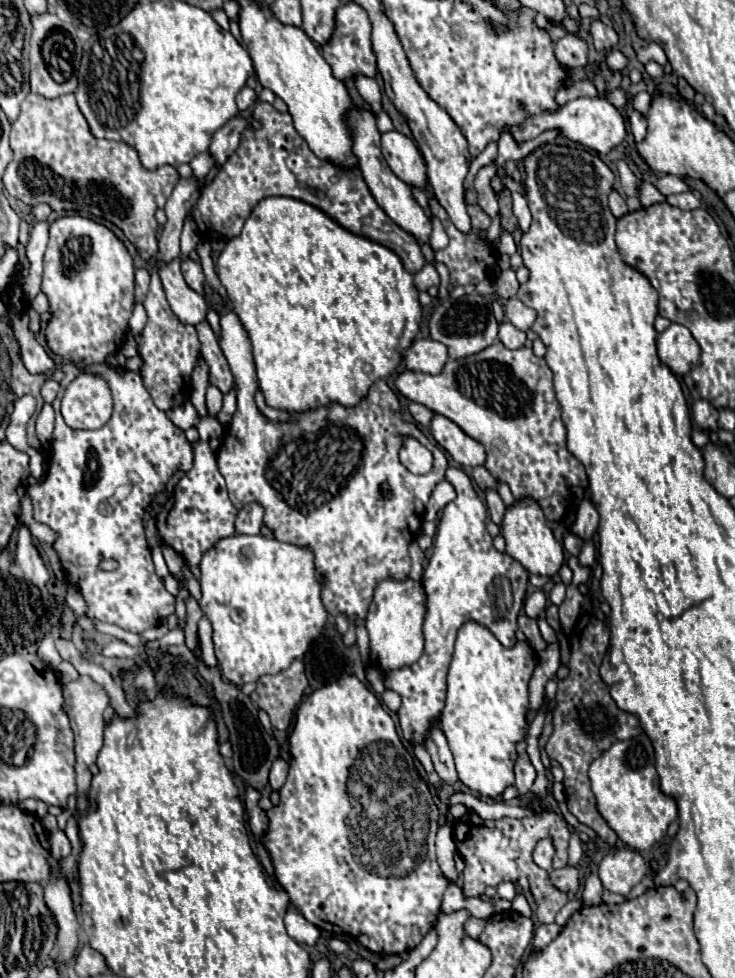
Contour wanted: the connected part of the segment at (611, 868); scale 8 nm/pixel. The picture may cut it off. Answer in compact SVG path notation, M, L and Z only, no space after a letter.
M622 848L604 856L598 874L606 890L626 896L646 876L646 868L646 860L636 850Z

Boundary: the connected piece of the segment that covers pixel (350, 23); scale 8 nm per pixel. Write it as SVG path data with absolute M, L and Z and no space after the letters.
M354 2L344 4L336 12L336 32L334 38L320 48L326 62L332 66L332 72L338 80L346 82L352 80L352 76L376 76L376 56L370 46L370 20L368 14Z

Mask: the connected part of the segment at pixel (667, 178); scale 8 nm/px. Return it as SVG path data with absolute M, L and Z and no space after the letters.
M662 174L654 180L654 186L660 190L660 194L670 196L670 194L680 194L680 192L688 192L690 188L684 184L682 178L672 176L672 174Z

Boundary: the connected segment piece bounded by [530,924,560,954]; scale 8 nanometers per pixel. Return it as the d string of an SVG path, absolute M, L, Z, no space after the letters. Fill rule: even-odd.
M542 924L542 926L538 926L536 932L534 932L532 946L530 946L532 954L536 954L536 952L540 952L544 946L548 946L548 944L558 936L558 932L560 932L560 926L558 926L558 924Z

